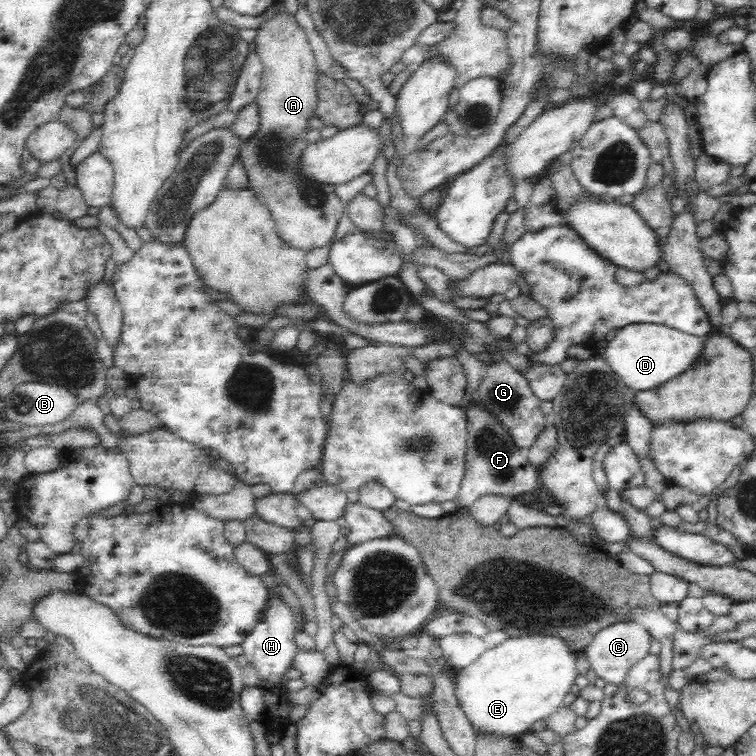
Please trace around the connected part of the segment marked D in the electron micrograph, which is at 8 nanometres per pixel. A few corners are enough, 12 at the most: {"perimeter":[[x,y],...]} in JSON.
{"perimeter":[[617,329],[601,354],[634,391],[684,374],[709,335]]}

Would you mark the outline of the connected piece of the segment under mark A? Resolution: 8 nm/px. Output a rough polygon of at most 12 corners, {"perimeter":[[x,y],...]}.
{"perimeter":[[295,16],[264,22],[258,130],[239,159],[306,252],[345,216],[299,170],[321,74]]}

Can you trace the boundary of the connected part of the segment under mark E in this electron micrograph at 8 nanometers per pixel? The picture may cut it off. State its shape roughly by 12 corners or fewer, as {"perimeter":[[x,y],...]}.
{"perimeter":[[558,636],[508,637],[454,670],[477,732],[517,738],[579,674]]}

